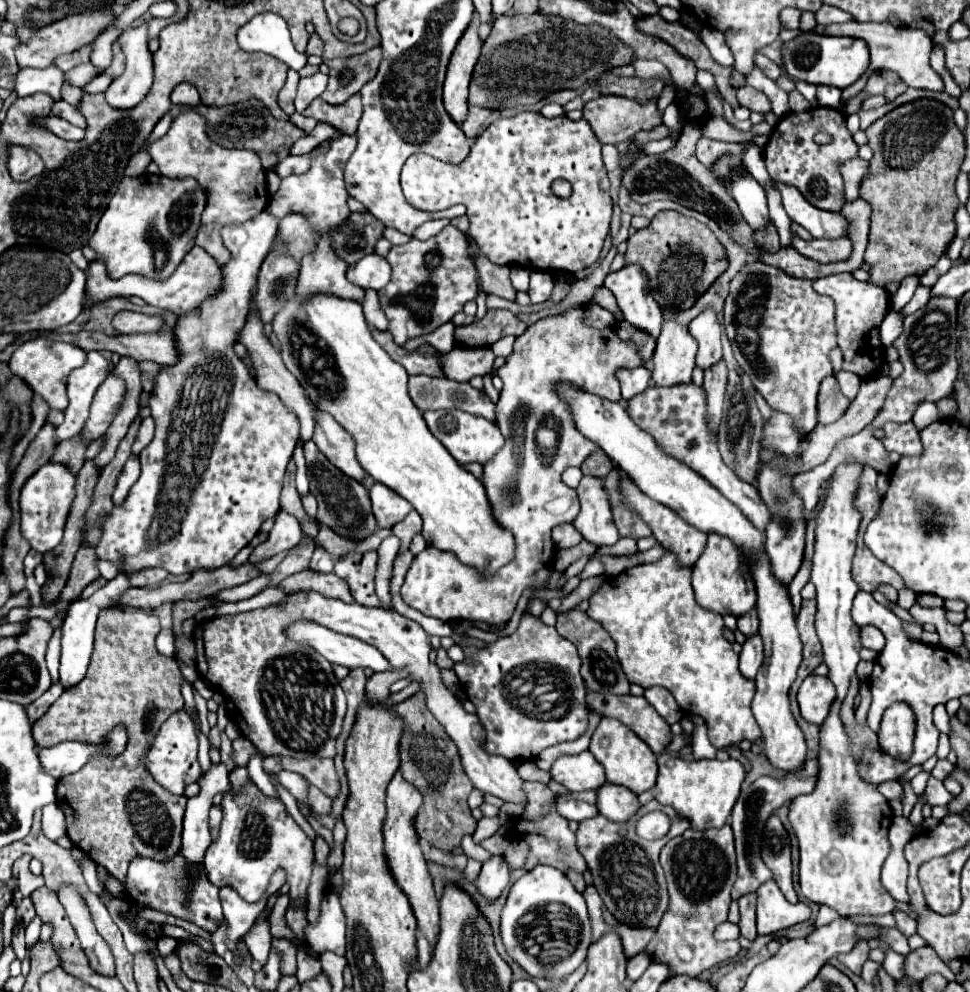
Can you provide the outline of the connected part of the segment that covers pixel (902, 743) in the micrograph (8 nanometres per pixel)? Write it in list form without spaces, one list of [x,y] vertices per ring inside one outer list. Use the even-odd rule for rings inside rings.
[[[894,704],[884,712],[878,742],[882,752],[906,762],[914,752],[914,714],[906,704]]]

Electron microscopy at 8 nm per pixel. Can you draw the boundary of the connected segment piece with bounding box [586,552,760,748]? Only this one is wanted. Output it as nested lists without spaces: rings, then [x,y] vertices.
[[[668,552],[658,562],[640,564],[624,570],[618,576],[608,578],[592,596],[588,616],[606,628],[610,638],[616,642],[618,660],[622,662],[622,670],[632,684],[640,684],[642,688],[664,686],[672,692],[678,706],[686,714],[698,714],[708,724],[710,742],[716,748],[738,744],[742,740],[754,742],[760,738],[760,726],[752,714],[752,698],[756,694],[754,680],[742,678],[738,670],[738,654],[732,650],[732,644],[722,636],[722,616],[704,610],[696,604],[694,592],[690,586],[692,568],[680,566],[676,554]]]

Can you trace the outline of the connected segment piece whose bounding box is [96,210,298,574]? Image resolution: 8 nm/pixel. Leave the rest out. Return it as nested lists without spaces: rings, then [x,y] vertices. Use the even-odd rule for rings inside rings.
[[[264,210],[244,224],[228,224],[222,228],[224,244],[232,252],[232,260],[224,266],[222,292],[202,302],[198,312],[180,316],[174,328],[180,360],[174,366],[164,366],[156,378],[148,402],[156,422],[156,434],[140,452],[142,474],[130,488],[124,504],[106,516],[102,538],[96,544],[100,560],[116,562],[128,574],[150,566],[160,566],[170,574],[220,568],[258,534],[264,520],[276,516],[280,510],[286,464],[298,442],[298,420],[282,406],[276,394],[256,386],[246,364],[232,350],[246,320],[260,264],[274,246],[278,222],[274,214]]]

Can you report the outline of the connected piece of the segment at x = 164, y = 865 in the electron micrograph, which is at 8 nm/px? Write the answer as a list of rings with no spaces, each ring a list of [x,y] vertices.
[[[134,858],[134,862],[130,862],[126,880],[120,884],[126,902],[134,910],[138,904],[142,904],[146,908],[194,922],[206,932],[216,932],[224,922],[218,888],[206,878],[206,868],[198,866],[198,870],[186,870],[184,858],[172,858],[166,862],[158,862],[152,858]]]

